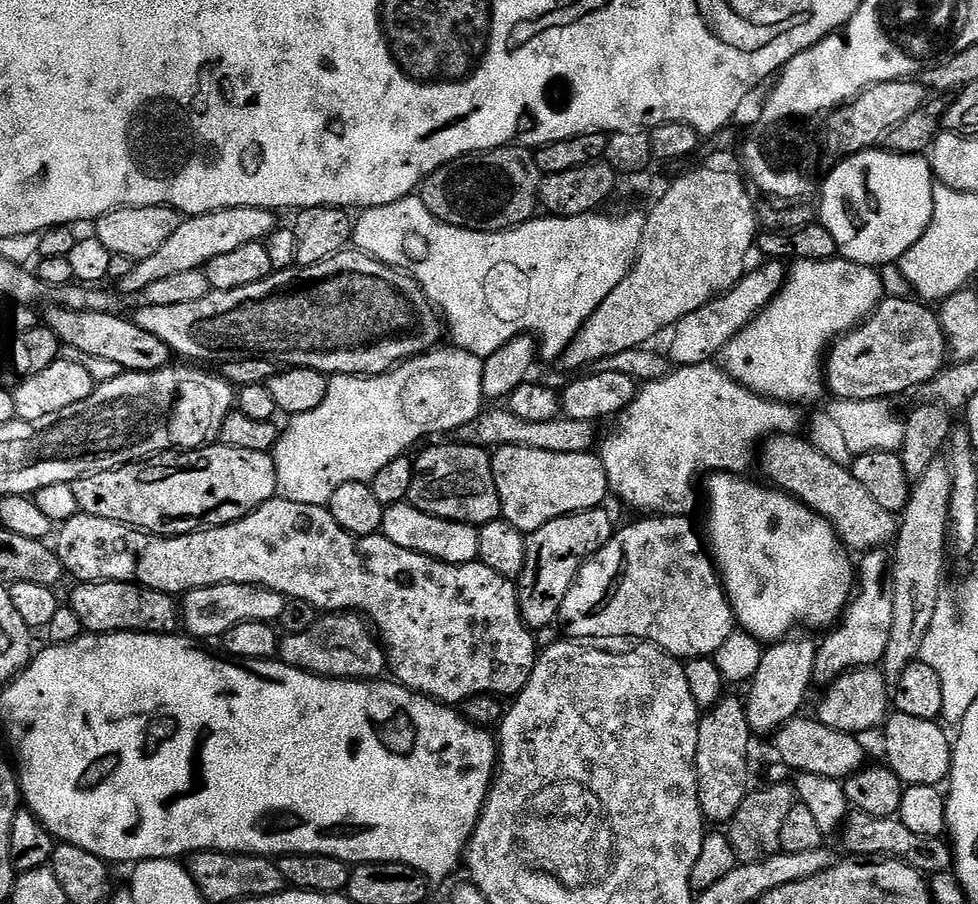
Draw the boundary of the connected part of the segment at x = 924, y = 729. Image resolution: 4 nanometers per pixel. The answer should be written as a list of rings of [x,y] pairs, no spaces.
[[[897,711],[889,715],[882,728],[884,756],[888,759],[885,761],[905,786],[940,786],[951,777],[954,744],[944,731],[945,725],[934,720],[913,718]]]

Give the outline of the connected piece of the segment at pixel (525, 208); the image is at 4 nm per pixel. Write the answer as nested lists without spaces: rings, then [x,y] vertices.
[[[517,143],[507,144],[504,148],[492,148],[489,152],[477,152],[471,156],[459,156],[456,160],[444,164],[439,170],[428,175],[427,180],[424,181],[422,187],[419,189],[418,195],[424,201],[426,210],[430,210],[430,214],[434,214],[434,218],[438,218],[443,224],[449,224],[455,228],[474,230],[475,232],[504,232],[507,228],[516,228],[519,224],[525,224],[527,220],[533,219],[537,215],[540,203],[541,179],[542,173],[538,170],[538,162],[536,161],[533,149]]]

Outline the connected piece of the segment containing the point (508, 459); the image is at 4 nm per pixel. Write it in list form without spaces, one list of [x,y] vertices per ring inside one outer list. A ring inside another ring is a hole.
[[[507,444],[495,449],[491,457],[503,519],[525,534],[537,532],[546,522],[554,522],[554,518],[601,507],[604,499],[609,499],[606,470],[599,455],[592,452],[554,454],[550,450]]]

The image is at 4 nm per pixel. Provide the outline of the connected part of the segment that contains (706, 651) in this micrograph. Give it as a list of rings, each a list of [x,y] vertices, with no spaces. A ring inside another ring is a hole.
[[[652,514],[640,518],[637,524],[626,525],[621,532],[613,531],[610,542],[585,560],[574,586],[570,586],[570,594],[566,594],[566,602],[562,602],[558,624],[563,635],[576,642],[624,640],[633,636],[633,641],[647,642],[677,658],[715,657],[718,646],[734,630],[732,603],[724,593],[724,581],[709,549],[692,522],[686,516]]]

